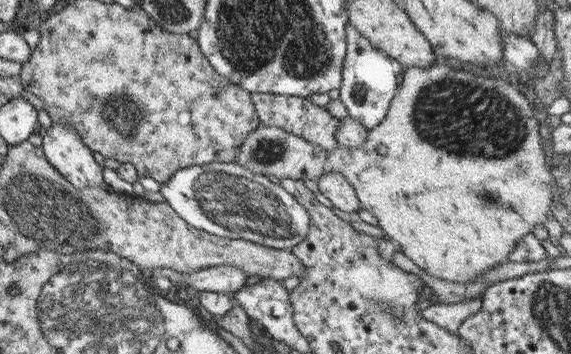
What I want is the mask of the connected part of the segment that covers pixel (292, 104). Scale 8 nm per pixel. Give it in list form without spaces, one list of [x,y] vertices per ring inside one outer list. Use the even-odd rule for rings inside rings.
[[[261,92],[250,94],[250,100],[258,115],[259,126],[281,128],[287,133],[295,134],[297,137],[319,146],[327,153],[338,146],[334,138],[334,131],[340,120],[333,117],[324,107],[313,105],[308,98]]]

